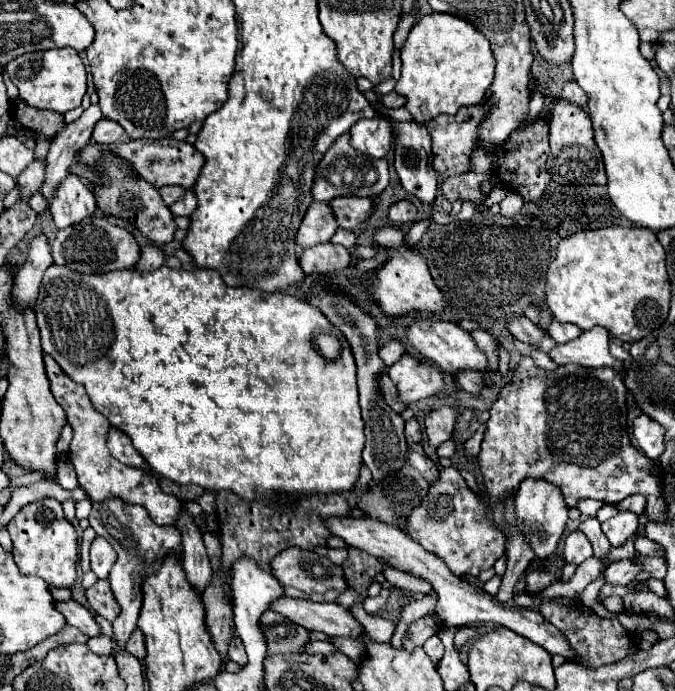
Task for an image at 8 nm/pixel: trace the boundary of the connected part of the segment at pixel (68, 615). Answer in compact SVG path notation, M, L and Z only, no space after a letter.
M68 600L68 602L58 602L56 604L58 612L64 614L66 622L70 626L76 626L80 632L84 632L86 636L94 638L94 636L102 636L102 628L100 624L94 620L94 612L84 608L82 604L78 604L76 600Z

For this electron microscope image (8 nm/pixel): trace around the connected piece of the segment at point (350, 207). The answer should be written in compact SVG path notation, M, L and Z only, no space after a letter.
M342 196L342 198L332 200L330 206L334 210L338 226L346 228L346 230L360 230L360 224L364 224L374 212L374 200L372 198Z

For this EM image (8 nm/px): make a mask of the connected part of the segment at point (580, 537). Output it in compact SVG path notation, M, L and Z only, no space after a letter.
M580 530L568 534L568 538L564 540L564 558L566 558L566 562L578 566L590 556L592 556L590 540Z

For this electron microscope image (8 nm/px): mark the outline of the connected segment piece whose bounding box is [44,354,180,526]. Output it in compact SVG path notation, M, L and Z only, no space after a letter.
M44 354L44 364L46 364L46 374L52 386L52 394L56 402L66 410L66 418L72 424L74 438L70 444L70 462L76 468L78 474L78 484L86 490L88 498L94 502L102 502L110 496L120 496L122 500L130 504L140 504L148 510L152 520L160 526L170 526L174 524L178 510L180 510L180 500L174 494L166 494L158 486L158 476L156 472L144 472L142 468L132 468L120 464L114 456L110 456L110 450L106 448L106 434L108 434L108 420L104 414L96 412L92 402L88 400L86 388L82 384L72 382L62 368L52 360L48 354Z

